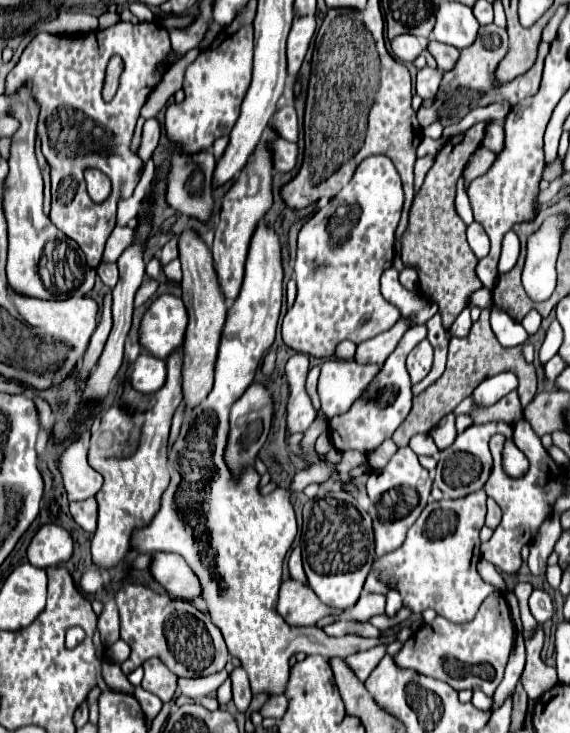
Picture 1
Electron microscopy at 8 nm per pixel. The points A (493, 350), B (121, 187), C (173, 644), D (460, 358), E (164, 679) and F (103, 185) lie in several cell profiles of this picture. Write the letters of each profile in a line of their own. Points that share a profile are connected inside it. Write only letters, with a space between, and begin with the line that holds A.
A D
B
C
E
F

